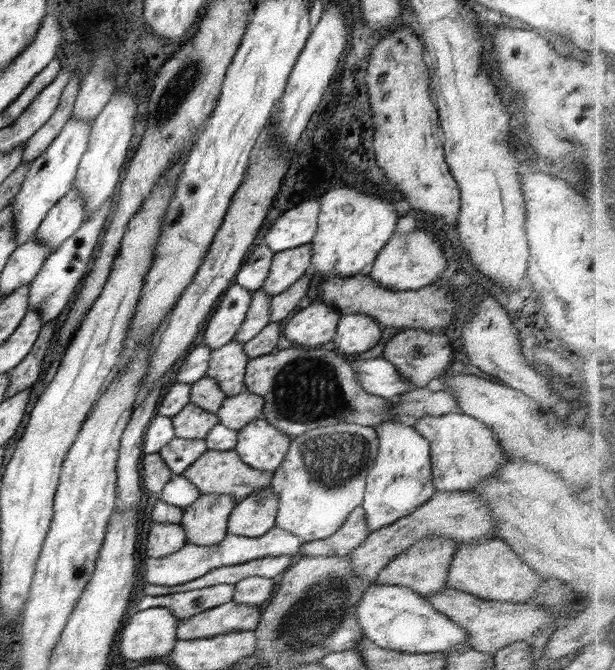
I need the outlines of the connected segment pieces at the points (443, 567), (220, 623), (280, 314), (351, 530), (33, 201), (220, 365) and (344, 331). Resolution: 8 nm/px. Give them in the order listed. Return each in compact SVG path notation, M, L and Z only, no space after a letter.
M422 537L413 543L380 571L376 583L405 586L423 597L439 593L447 586L449 566L459 545L454 539L446 537Z
M228 602L224 606L216 606L202 614L196 614L188 620L178 622L180 640L212 638L238 630L254 630L260 622L258 607L236 602Z
M310 270L298 279L288 290L272 297L270 303L270 322L280 322L288 318L304 296L307 295L310 284L315 281L317 274Z
M358 506L332 536L325 538L325 540L302 544L298 556L311 556L312 558L346 556L352 552L353 548L362 544L371 533L371 530L368 530L367 522L364 509L362 506Z
M71 118L43 154L30 163L30 170L22 181L18 194L10 204L15 212L17 247L35 236L48 211L73 188L80 159L84 157L88 148L90 133L91 124L88 121Z
M234 340L212 349L207 375L216 379L227 397L236 396L246 390L244 379L249 359L243 344Z
M343 314L339 318L332 342L346 354L366 352L378 344L382 331L376 319L367 314Z

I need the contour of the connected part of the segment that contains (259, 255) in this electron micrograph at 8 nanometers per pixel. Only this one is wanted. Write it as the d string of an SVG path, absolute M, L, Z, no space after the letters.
M266 244L257 245L249 259L240 267L236 275L236 282L249 291L263 288L275 252Z

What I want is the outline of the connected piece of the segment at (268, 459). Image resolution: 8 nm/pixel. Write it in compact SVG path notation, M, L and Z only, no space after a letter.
M255 418L239 430L235 451L240 455L244 464L262 472L274 472L285 459L291 439L291 435L278 430L266 419Z

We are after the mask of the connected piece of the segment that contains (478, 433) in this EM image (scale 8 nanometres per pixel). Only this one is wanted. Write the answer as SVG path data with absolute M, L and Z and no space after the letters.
M462 412L424 415L413 426L420 436L430 442L432 481L436 491L471 491L507 461L504 448L492 430L479 420Z

